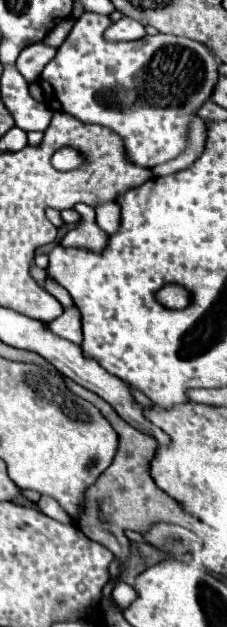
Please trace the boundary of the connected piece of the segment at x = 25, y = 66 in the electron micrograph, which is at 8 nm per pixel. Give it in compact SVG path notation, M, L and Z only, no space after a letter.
M36 42L36 44L32 44L32 46L28 46L20 52L20 58L18 58L16 66L18 66L20 74L24 78L28 78L28 82L36 82L38 76L42 74L42 70L44 70L44 66L54 56L56 56L56 48L52 48L44 42Z

